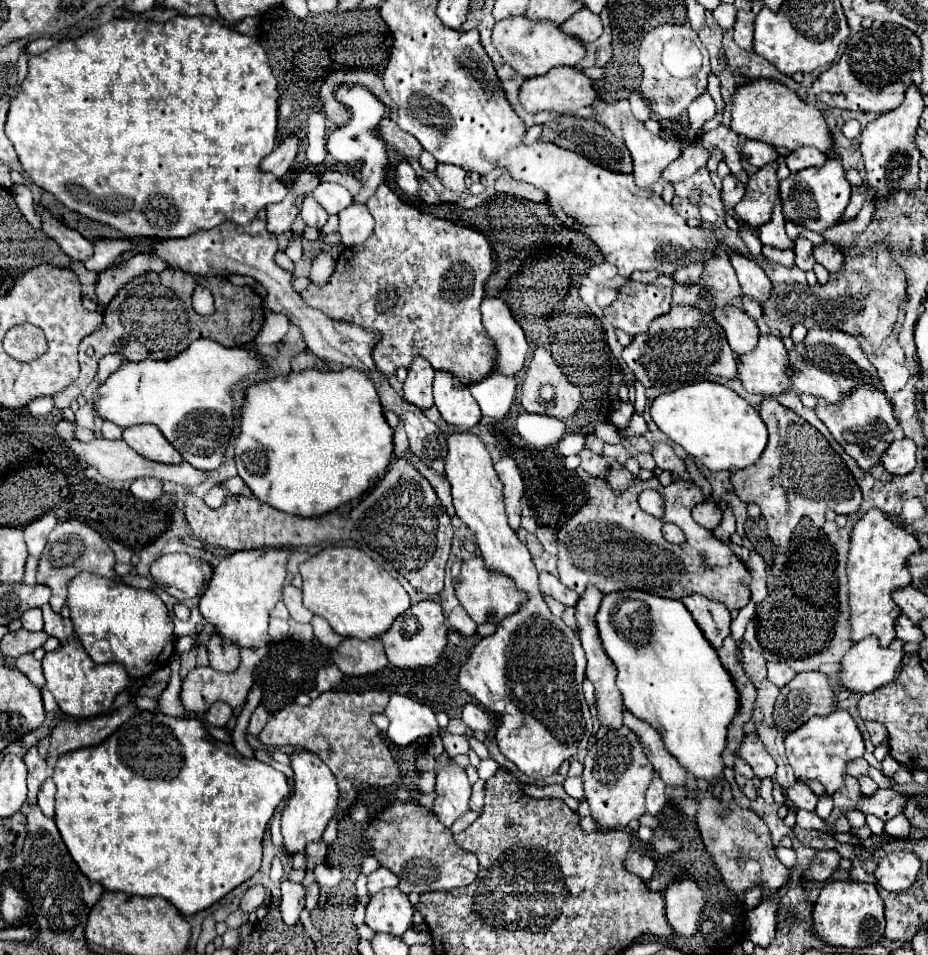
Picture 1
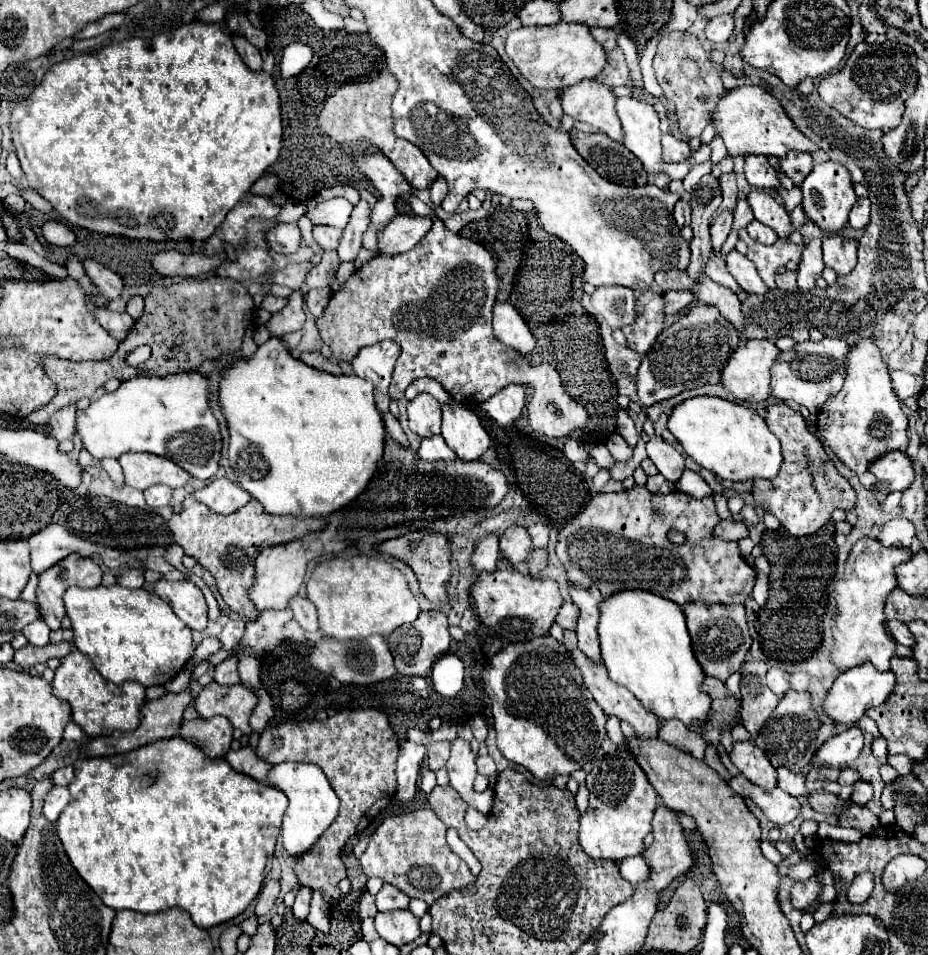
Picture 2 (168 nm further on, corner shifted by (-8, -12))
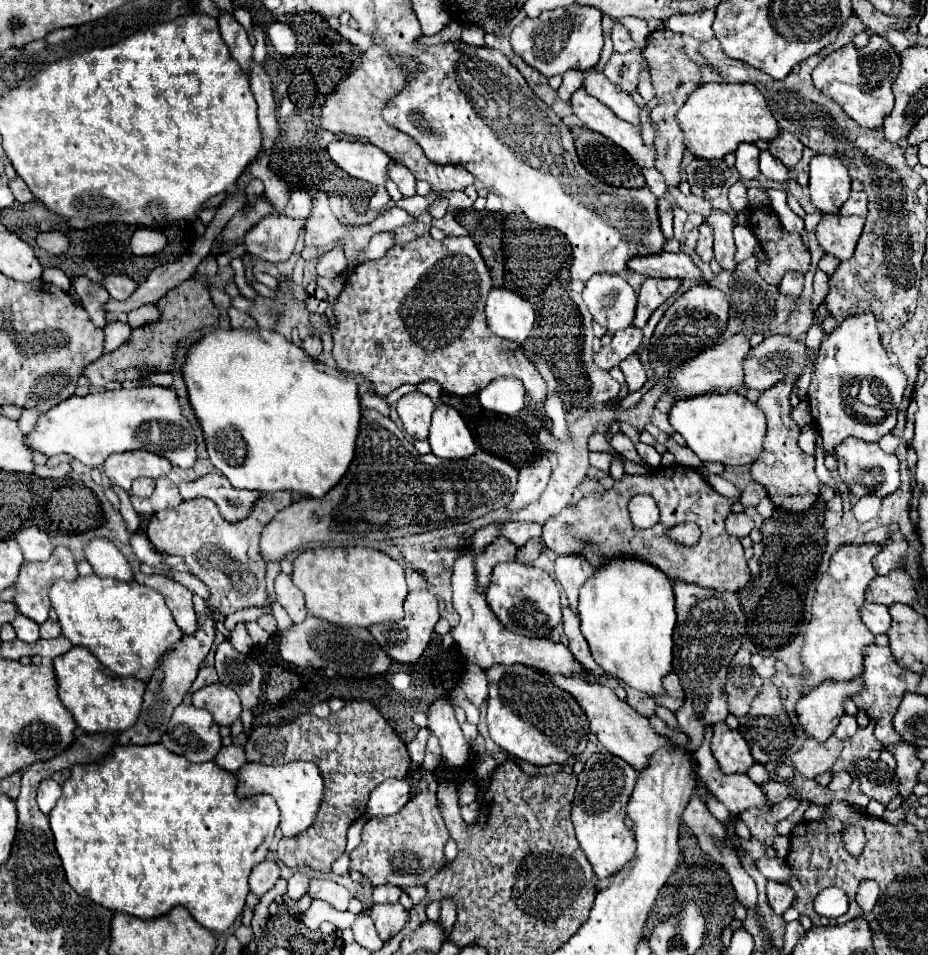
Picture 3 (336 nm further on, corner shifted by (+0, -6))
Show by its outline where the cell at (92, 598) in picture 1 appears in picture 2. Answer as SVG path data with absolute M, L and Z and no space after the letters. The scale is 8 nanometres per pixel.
M122 585L112 587L94 587L94 589L80 589L70 587L64 593L66 613L72 621L74 631L74 645L92 659L100 675L112 683L124 683L124 681L138 681L144 687L152 685L164 685L168 683L188 661L192 655L192 629L182 623L172 607L162 601L156 593L148 593L146 589L126 589Z

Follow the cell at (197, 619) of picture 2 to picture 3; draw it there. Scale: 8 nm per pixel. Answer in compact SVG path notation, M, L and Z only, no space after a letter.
M144 575L142 583L164 595L166 605L170 607L174 621L182 633L190 635L196 631L196 613L192 607L192 591L190 589L186 589L178 581L174 581L170 577L162 577L162 575Z

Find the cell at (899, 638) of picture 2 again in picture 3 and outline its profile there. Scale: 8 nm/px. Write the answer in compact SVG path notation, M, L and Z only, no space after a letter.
M868 601L860 607L860 617L862 617L864 625L866 625L874 635L886 633L886 629L888 629L890 623L892 623L890 613L888 613L888 607L878 605L878 603L868 603Z

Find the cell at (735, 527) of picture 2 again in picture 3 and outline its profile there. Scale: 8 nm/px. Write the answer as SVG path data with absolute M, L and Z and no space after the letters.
M730 513L726 517L726 531L736 537L746 537L754 529L754 521L746 513Z

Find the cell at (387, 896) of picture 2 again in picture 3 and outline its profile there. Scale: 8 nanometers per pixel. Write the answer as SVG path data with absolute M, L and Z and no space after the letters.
M380 885L374 889L374 903L398 903L398 897L402 895L400 887L394 885Z

